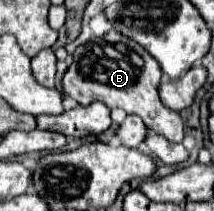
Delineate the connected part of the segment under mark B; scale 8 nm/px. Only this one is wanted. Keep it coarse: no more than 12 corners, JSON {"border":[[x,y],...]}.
{"border":[[108,31],[74,51],[62,93],[138,115],[182,143],[160,65]]}

